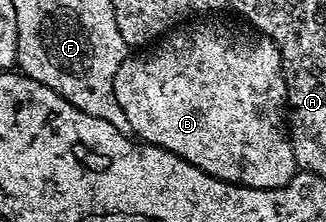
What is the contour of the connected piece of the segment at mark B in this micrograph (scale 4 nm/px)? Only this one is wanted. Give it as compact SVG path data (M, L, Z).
M221 26L209 32L181 31L180 36L172 36L172 40L160 44L156 52L148 52L148 56L139 56L136 60L125 56L114 78L118 106L122 106L122 114L126 114L129 129L143 143L170 150L178 154L178 158L198 166L198 170L231 184L281 188L297 175L298 165L286 131L288 83L284 80L280 51L270 38L251 40L226 29Z

